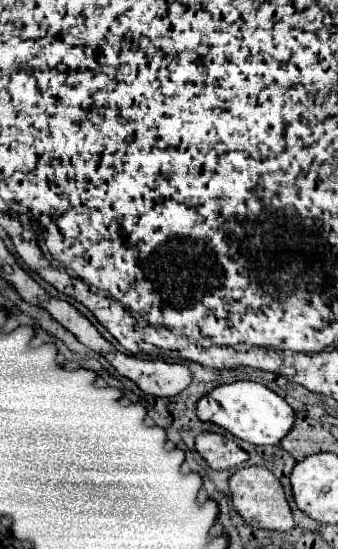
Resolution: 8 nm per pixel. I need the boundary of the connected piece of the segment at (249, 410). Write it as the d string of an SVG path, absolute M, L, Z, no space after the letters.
M234 381L212 389L196 403L196 417L204 423L214 423L230 431L234 437L254 445L278 445L294 423L292 407L268 387L252 381Z

